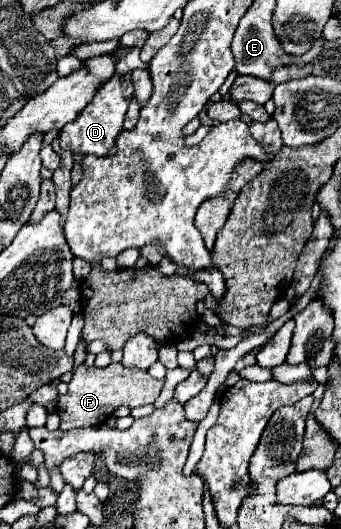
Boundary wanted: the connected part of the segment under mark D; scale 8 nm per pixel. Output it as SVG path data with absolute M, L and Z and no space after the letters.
M114 76L110 82L100 86L94 100L84 108L84 112L78 116L78 120L66 124L60 130L60 146L74 154L94 154L94 156L106 156L108 150L116 144L118 132L122 130L124 116L130 104L130 98L134 94L134 86L130 76Z

